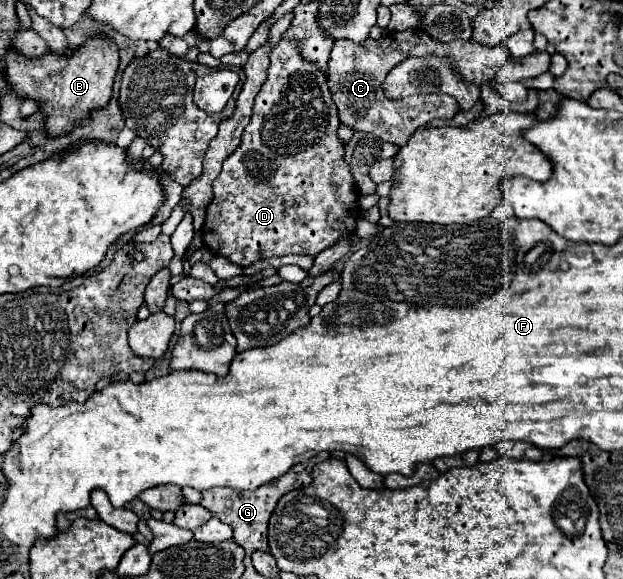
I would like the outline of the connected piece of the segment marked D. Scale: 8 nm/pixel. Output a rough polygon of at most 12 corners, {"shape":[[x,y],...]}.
{"shape":[[279,40],[203,244],[315,258],[361,210],[325,72]]}

